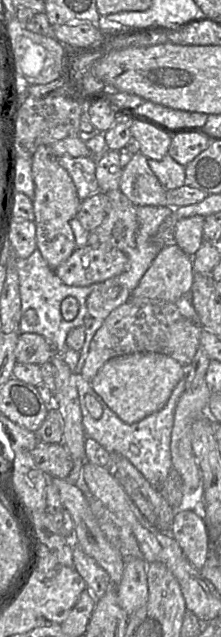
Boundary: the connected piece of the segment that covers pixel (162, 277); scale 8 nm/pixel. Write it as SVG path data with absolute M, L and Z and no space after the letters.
M175 242L169 243L157 254L130 298L176 303L190 292L194 275L192 257Z

